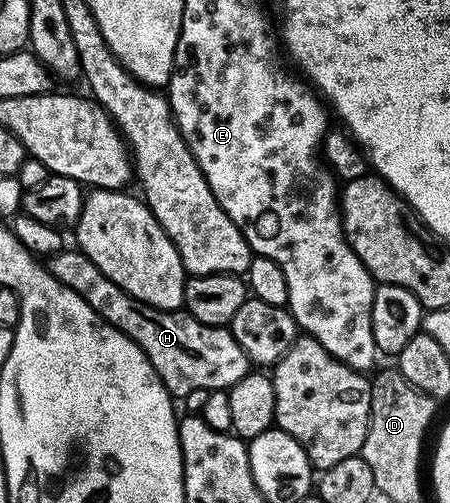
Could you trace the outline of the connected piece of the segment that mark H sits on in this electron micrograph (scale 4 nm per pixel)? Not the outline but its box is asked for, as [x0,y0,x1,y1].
[48,249,250,397]

